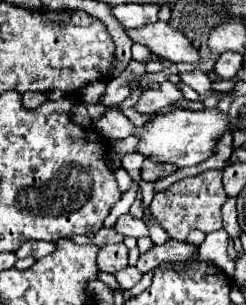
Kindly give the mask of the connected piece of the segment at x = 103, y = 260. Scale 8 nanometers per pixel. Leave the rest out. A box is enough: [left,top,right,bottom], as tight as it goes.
[97,242,127,274]

